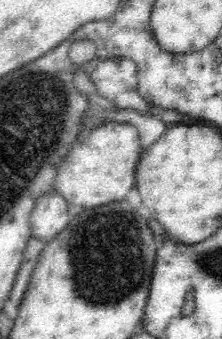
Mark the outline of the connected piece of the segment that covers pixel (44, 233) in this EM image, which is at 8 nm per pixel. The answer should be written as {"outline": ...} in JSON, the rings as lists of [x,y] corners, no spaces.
{"outline":[[[51,191],[34,203],[29,223],[30,237],[47,243],[63,231],[70,221],[67,200]]]}

